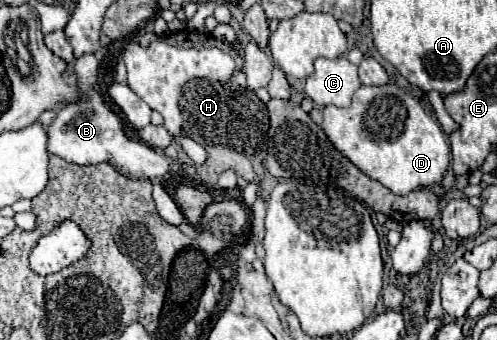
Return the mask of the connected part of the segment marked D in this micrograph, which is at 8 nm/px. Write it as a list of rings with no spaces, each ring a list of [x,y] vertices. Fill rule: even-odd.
[[[362,85],[346,109],[328,105],[324,107],[322,129],[332,145],[348,157],[362,173],[380,181],[396,195],[406,195],[418,187],[440,183],[452,161],[450,145],[442,127],[432,119],[424,107],[398,85],[384,87]],[[370,109],[370,123],[364,115]]]

